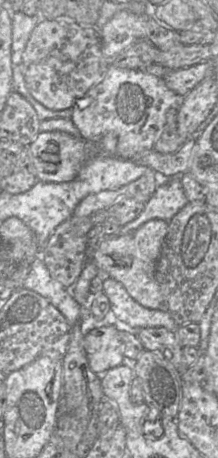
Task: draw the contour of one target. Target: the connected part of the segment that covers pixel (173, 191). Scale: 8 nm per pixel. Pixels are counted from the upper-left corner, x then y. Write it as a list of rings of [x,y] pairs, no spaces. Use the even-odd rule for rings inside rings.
[[[162,177],[139,216],[114,233],[115,237],[130,234],[153,219],[169,222],[187,203],[180,177]]]

